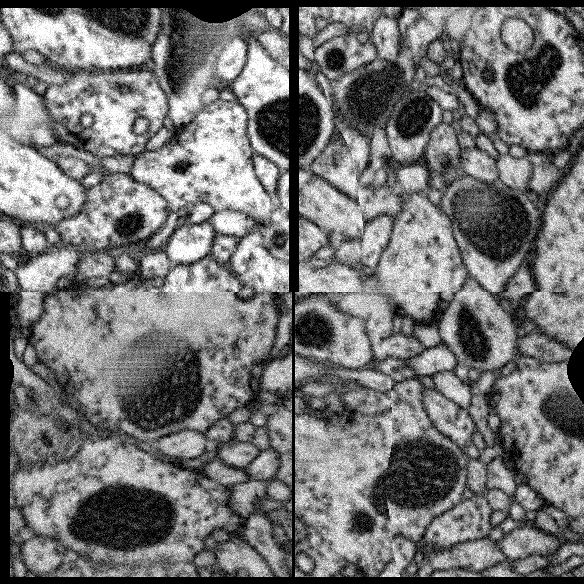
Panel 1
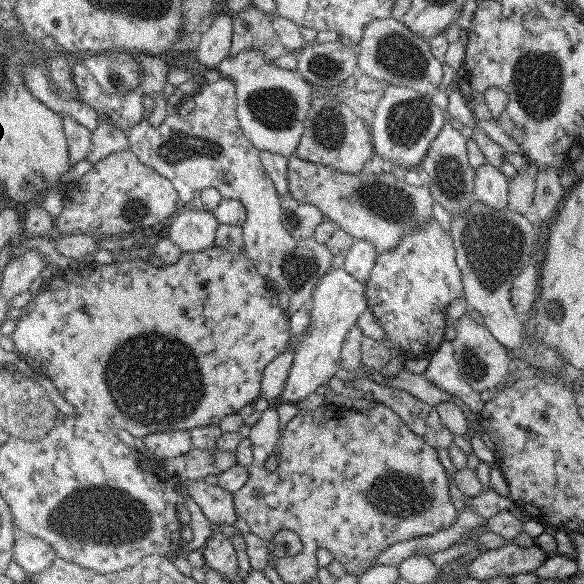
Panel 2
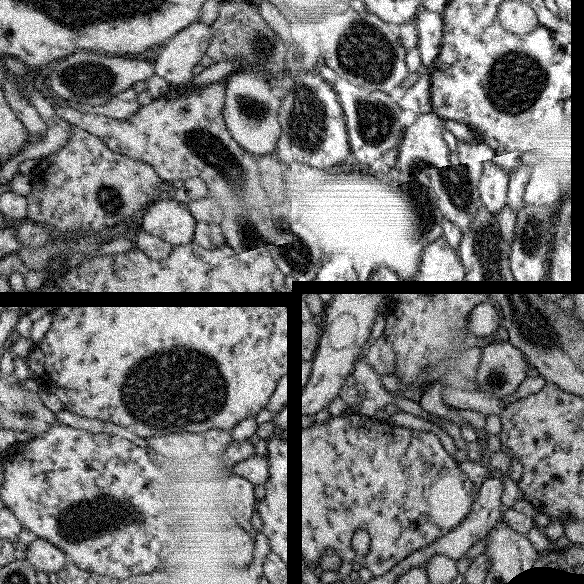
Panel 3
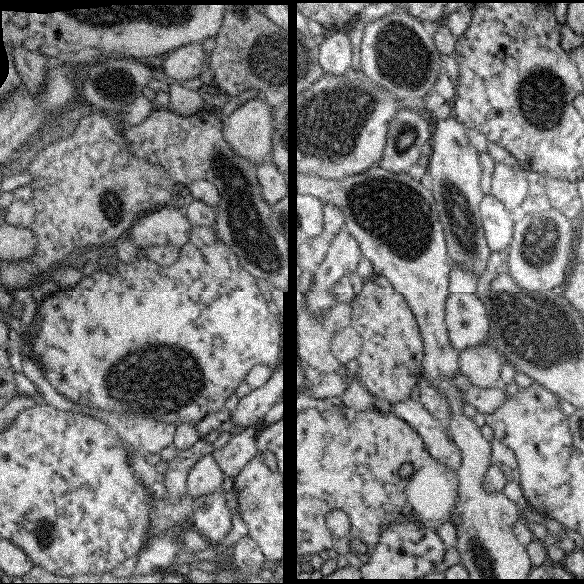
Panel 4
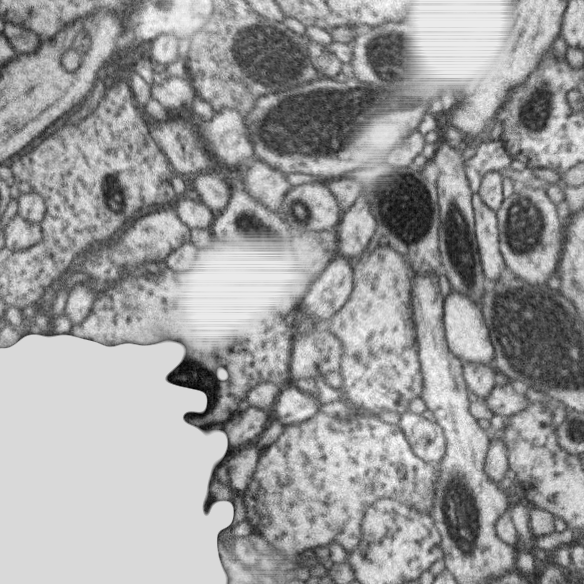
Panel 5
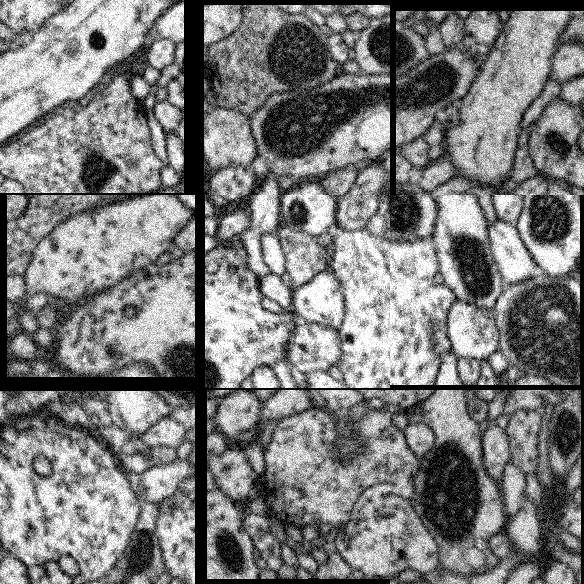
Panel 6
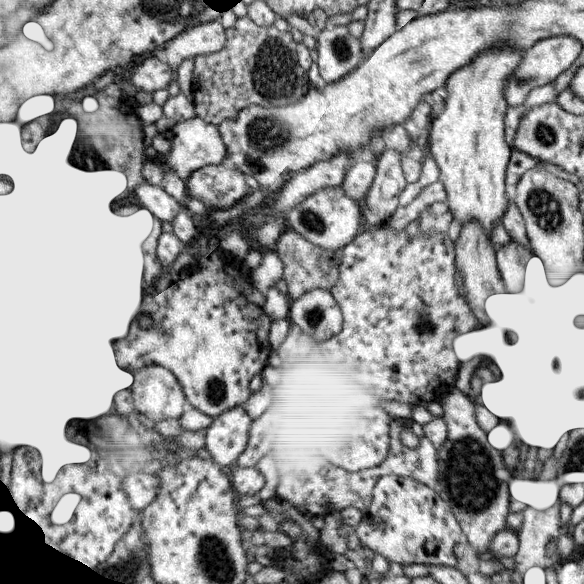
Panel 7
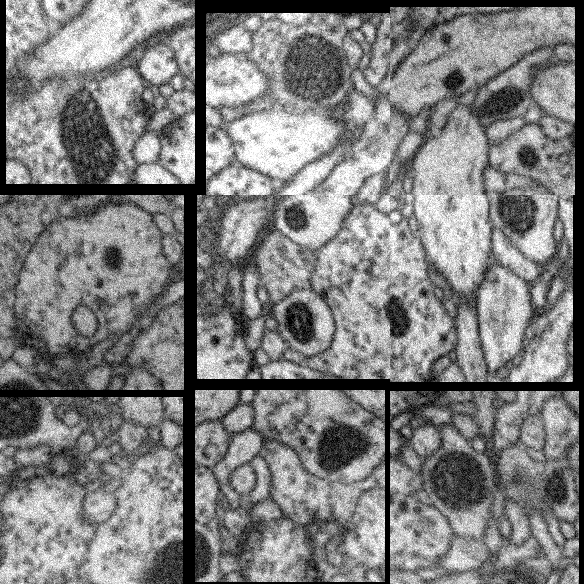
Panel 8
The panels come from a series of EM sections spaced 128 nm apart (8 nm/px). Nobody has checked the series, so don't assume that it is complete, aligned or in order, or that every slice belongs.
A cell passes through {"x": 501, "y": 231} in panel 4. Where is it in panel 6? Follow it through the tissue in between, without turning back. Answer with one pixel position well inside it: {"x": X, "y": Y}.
{"x": 512, "y": 259}

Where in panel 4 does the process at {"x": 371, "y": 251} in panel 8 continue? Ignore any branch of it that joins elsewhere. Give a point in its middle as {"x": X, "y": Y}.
{"x": 392, "y": 366}

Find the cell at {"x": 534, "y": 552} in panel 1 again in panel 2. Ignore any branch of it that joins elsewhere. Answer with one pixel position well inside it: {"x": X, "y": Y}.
{"x": 509, "y": 561}

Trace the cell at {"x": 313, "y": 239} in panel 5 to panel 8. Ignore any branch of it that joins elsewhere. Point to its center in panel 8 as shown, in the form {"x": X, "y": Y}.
{"x": 283, "y": 265}

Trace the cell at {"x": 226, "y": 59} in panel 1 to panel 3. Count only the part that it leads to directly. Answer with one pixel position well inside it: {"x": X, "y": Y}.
{"x": 182, "y": 55}

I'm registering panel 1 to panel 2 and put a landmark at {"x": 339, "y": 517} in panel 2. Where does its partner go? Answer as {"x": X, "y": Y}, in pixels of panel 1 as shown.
{"x": 357, "y": 513}

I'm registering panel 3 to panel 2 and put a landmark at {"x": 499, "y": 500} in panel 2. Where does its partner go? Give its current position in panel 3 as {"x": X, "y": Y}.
{"x": 509, "y": 495}

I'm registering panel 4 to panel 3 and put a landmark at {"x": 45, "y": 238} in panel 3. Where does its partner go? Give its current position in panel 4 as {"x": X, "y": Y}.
{"x": 55, "y": 250}

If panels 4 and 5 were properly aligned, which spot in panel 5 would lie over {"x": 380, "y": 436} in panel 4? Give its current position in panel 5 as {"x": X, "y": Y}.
{"x": 376, "y": 445}

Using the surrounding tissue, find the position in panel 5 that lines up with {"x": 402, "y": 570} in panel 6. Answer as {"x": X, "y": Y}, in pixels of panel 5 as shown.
{"x": 421, "y": 570}

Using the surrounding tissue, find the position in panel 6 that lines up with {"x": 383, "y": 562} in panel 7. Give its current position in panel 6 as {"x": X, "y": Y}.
{"x": 361, "y": 571}

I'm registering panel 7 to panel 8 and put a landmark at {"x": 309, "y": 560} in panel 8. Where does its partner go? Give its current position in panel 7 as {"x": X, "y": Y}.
{"x": 334, "y": 544}

